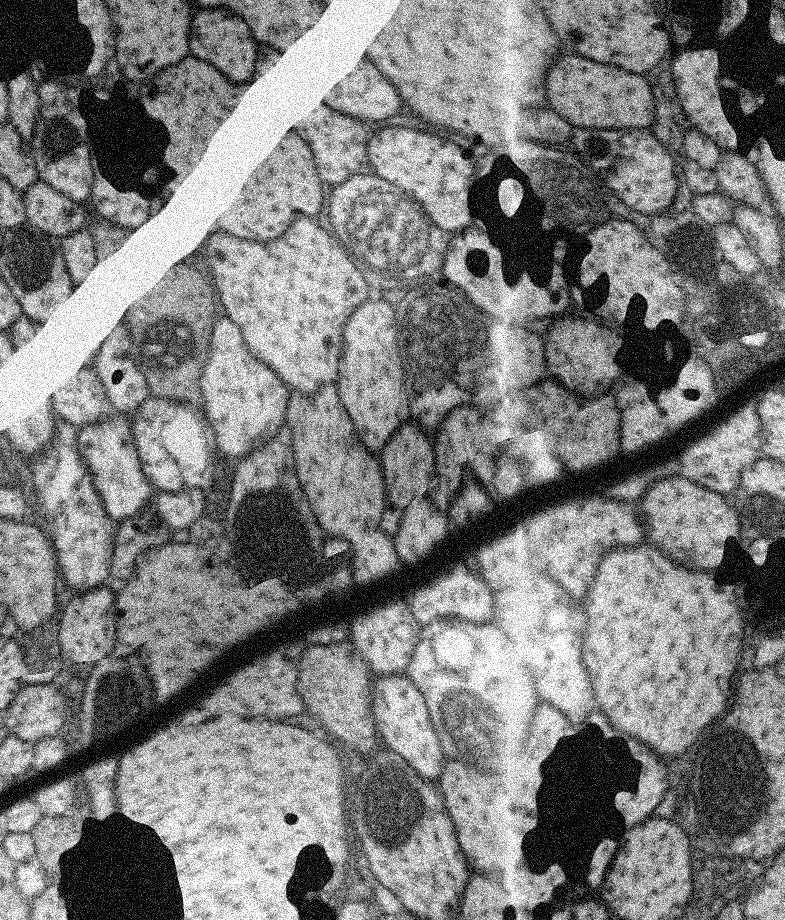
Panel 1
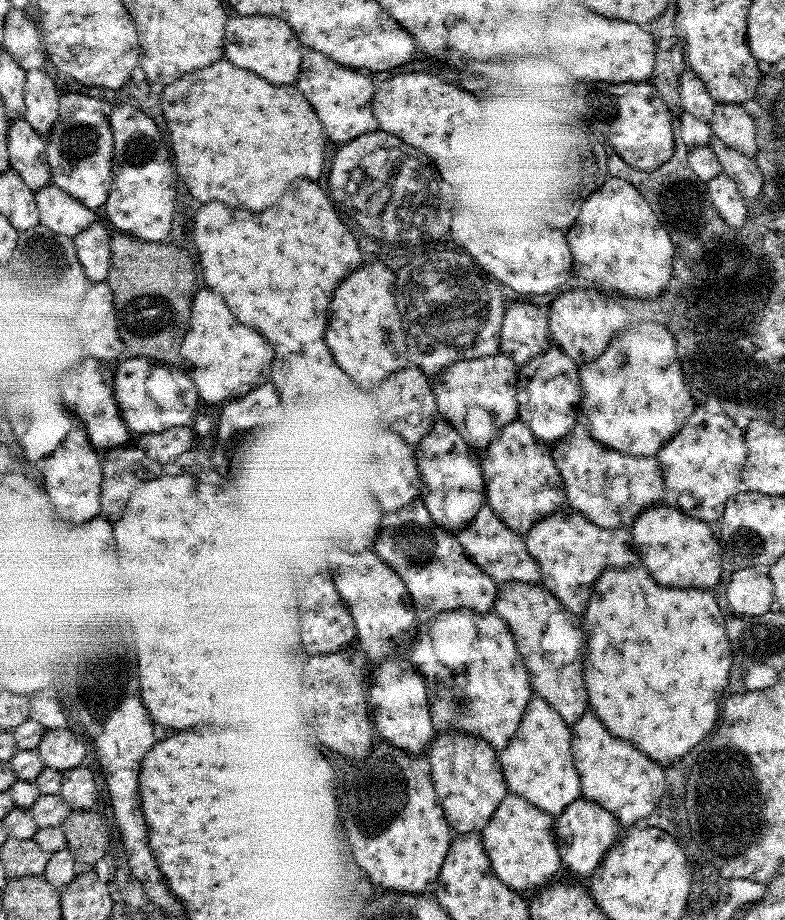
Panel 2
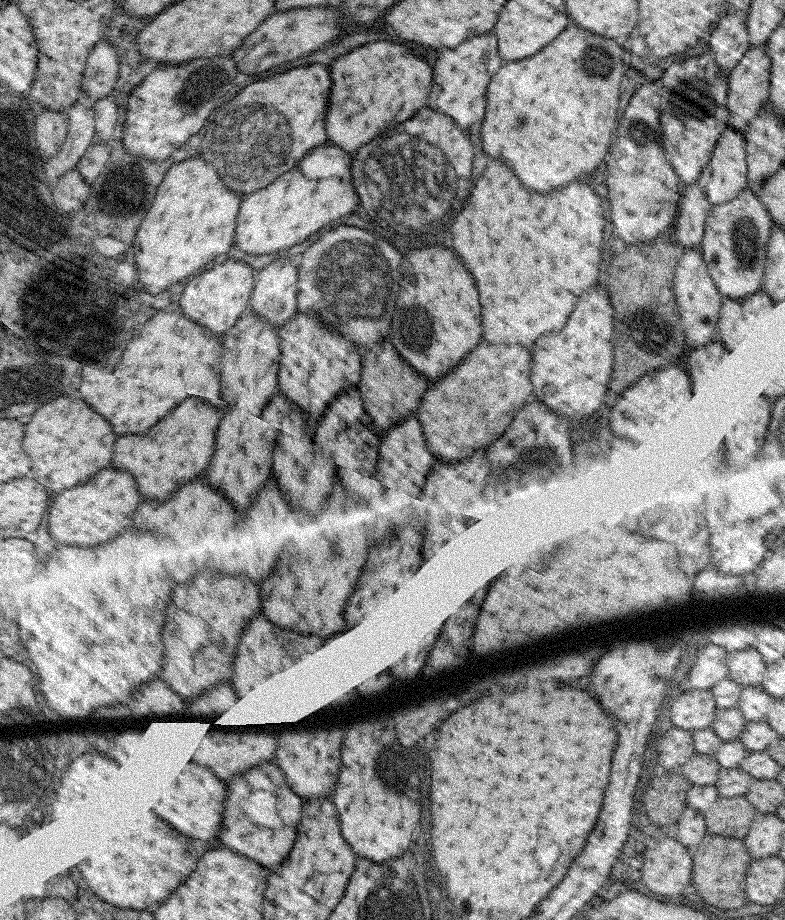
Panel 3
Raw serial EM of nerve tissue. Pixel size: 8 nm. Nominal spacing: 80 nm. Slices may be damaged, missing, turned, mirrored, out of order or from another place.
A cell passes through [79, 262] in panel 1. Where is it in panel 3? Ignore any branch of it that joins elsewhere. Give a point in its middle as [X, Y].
[693, 209]

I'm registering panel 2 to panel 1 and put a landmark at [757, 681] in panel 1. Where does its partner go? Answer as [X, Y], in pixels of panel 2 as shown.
[748, 707]

